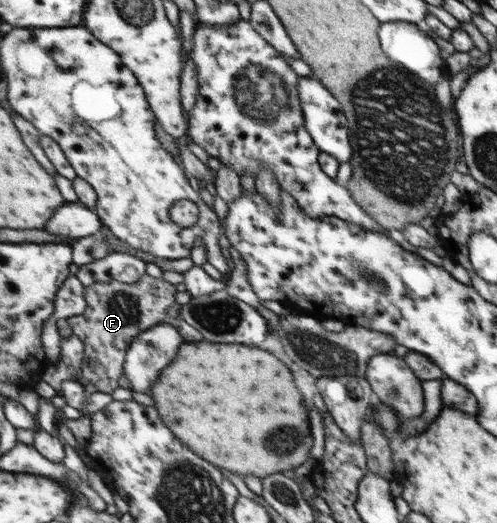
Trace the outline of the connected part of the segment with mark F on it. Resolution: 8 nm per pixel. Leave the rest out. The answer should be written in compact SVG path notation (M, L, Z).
M146 273L141 277L141 281L137 282L119 282L110 281L109 283L98 283L85 290L85 298L88 302L88 308L81 316L68 317L67 321L71 326L73 333L83 342L83 366L80 374L80 383L85 387L86 391L111 393L113 390L122 386L122 378L126 378L125 358L128 353L128 346L133 344L135 338L146 332L149 328L153 328L158 323L168 323L173 327L177 327L178 333L184 340L188 342L198 342L202 340L200 332L192 328L185 319L181 317L182 305L176 303L174 299L176 288L174 285L168 284L167 281L158 278L152 278Z

